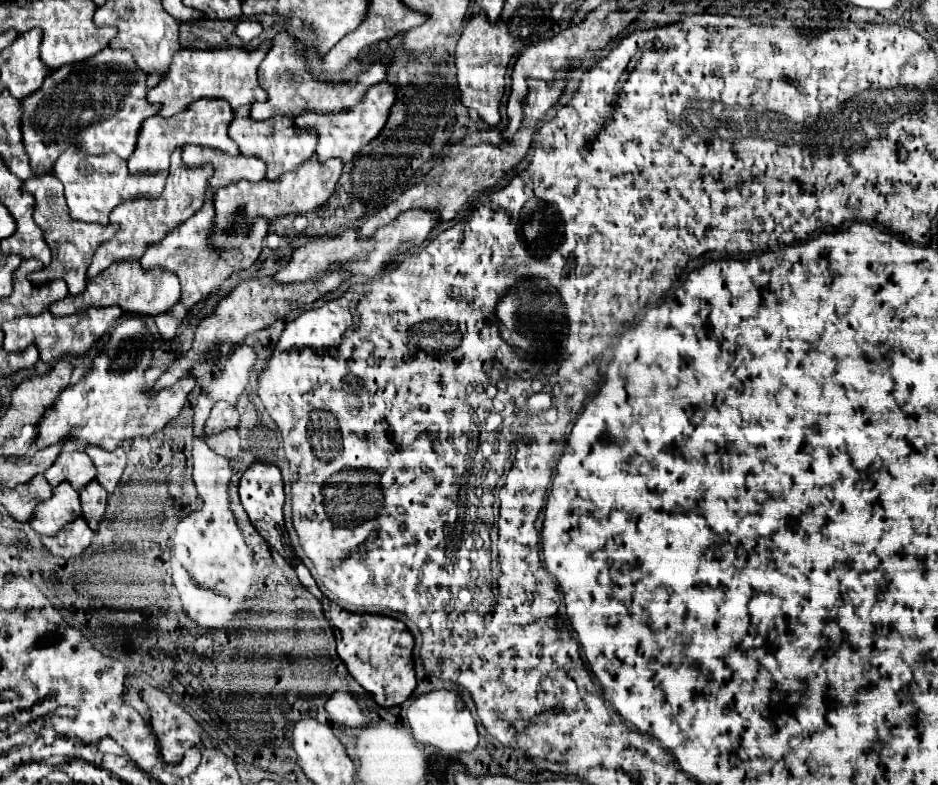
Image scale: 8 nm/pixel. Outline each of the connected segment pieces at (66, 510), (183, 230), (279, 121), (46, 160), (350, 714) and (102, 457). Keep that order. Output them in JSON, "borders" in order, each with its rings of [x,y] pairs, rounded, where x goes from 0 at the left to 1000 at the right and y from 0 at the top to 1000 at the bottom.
{"borders":[[[[66,614],[55,624],[55,634],[41,642],[36,657],[32,660],[32,670],[47,683],[58,683],[70,665],[83,660],[85,652],[85,634],[83,627],[75,619],[75,614]]],[[[222,239],[220,242],[220,255],[217,255],[217,262],[207,273],[203,275],[198,283],[190,285],[186,293],[181,293],[177,298],[177,303],[173,306],[166,306],[166,308],[160,308],[154,326],[149,329],[151,339],[154,341],[164,341],[164,339],[173,339],[177,344],[183,344],[190,357],[192,357],[192,364],[194,364],[194,375],[192,375],[192,382],[181,392],[177,395],[177,400],[168,400],[166,403],[166,415],[173,425],[175,433],[183,433],[188,428],[188,418],[192,415],[192,410],[198,405],[198,400],[205,395],[207,387],[211,387],[213,382],[217,382],[224,372],[232,369],[235,362],[252,344],[262,344],[267,341],[275,326],[277,326],[277,318],[279,318],[279,306],[284,303],[286,298],[286,283],[284,278],[271,278],[271,283],[267,283],[267,296],[262,298],[260,308],[256,316],[235,316],[235,313],[228,313],[228,308],[224,306],[226,301],[226,290],[228,290],[228,245]]],[[[252,148],[245,158],[243,171],[256,186],[258,199],[273,199],[284,206],[286,229],[292,229],[303,219],[313,219],[324,204],[330,204],[339,181],[339,168],[335,163],[316,163],[313,150],[307,148],[292,148],[279,155],[269,153],[267,148]]],[[[119,61],[107,64],[100,74],[79,79],[79,82],[72,82],[72,84],[58,89],[49,99],[49,104],[45,107],[45,112],[41,117],[36,117],[34,122],[23,127],[23,140],[26,140],[23,171],[26,171],[26,186],[28,186],[28,194],[32,199],[34,217],[38,222],[49,222],[51,217],[55,217],[60,201],[77,183],[83,183],[85,173],[92,173],[92,176],[87,176],[92,181],[92,186],[83,183],[85,191],[90,191],[94,196],[122,194],[128,201],[136,204],[145,189],[145,176],[147,176],[147,168],[151,163],[151,155],[160,148],[166,148],[173,138],[171,132],[162,132],[156,127],[156,115],[158,115],[156,99],[158,99],[158,94],[147,87],[147,82],[139,66],[119,64]]],[[[358,882],[356,887],[352,887],[348,894],[348,904],[360,922],[375,925],[375,927],[388,925],[388,910],[382,894],[371,882]]],[[[92,568],[92,578],[102,594],[102,611],[113,622],[113,627],[122,627],[122,622],[128,617],[128,606],[134,594],[132,573],[124,571],[122,576],[115,576],[104,568]]]]}

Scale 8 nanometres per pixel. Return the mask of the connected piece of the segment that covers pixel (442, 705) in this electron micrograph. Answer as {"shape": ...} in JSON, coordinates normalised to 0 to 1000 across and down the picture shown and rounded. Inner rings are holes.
{"shape":[[[465,879],[441,889],[435,902],[435,920],[439,927],[439,938],[450,945],[458,948],[467,955],[486,961],[486,958],[503,958],[510,948],[510,930],[501,904],[495,899],[493,889],[484,879]]]}

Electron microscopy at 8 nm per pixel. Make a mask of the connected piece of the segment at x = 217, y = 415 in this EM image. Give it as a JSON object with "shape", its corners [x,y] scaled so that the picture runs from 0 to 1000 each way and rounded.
{"shape":[[[230,512],[220,540],[217,540],[217,555],[224,555],[224,553],[232,553],[241,545],[249,545],[254,540],[254,532],[256,527],[252,525],[252,520],[243,512]]]}

